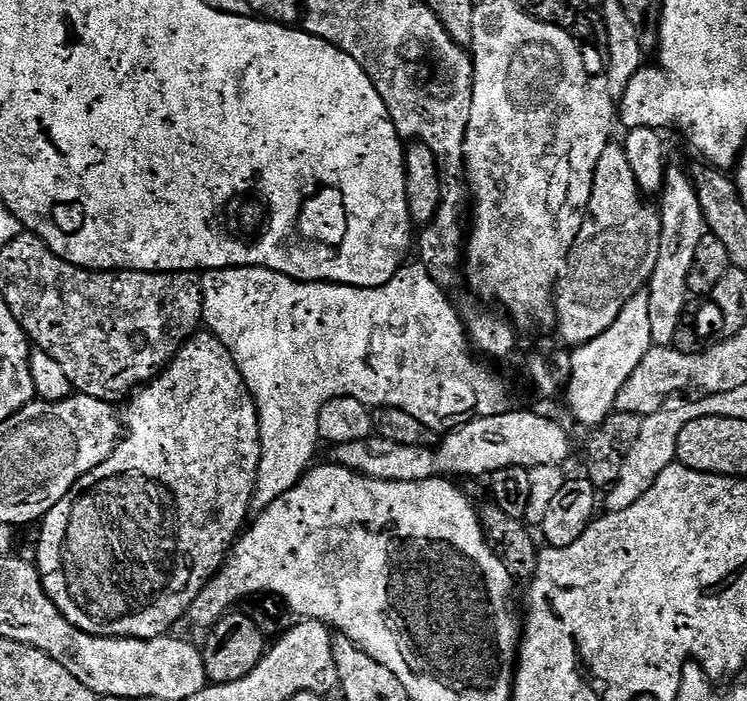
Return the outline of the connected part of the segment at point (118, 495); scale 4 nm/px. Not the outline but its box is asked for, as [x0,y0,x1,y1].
[34,330,262,640]

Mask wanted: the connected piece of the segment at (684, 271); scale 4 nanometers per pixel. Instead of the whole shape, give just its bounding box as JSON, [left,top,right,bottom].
[646,166,706,346]

